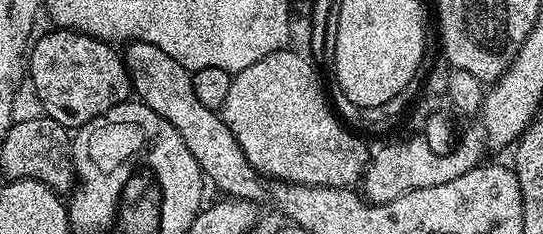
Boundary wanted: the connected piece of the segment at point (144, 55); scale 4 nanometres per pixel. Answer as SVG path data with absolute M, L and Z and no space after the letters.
M142 41L128 42L123 49L123 60L132 92L143 104L151 107L155 115L167 119L167 123L179 131L183 143L187 143L191 155L195 155L202 174L213 180L214 187L222 189L226 198L261 203L265 197L266 178L252 165L254 162L243 155L220 112L213 112L199 103L192 90L190 70L171 59L167 51Z

